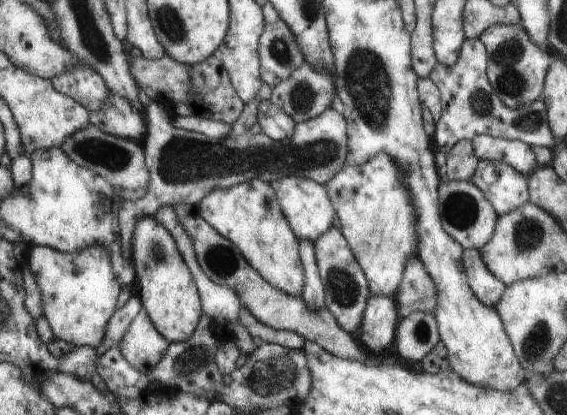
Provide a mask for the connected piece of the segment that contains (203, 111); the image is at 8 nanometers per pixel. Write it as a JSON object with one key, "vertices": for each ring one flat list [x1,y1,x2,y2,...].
{"vertices":[[207,58,195,66,187,66,191,76,191,106,193,116,233,124,241,112,243,102,231,84,223,62]]}

